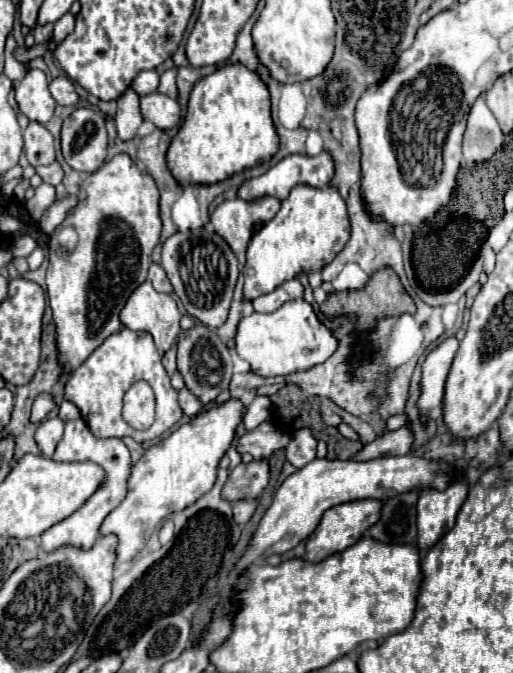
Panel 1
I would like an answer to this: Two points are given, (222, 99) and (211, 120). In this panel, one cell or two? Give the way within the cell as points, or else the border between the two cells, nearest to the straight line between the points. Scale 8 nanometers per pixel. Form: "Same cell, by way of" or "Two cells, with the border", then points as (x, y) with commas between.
Same cell, by way of (224, 117)

